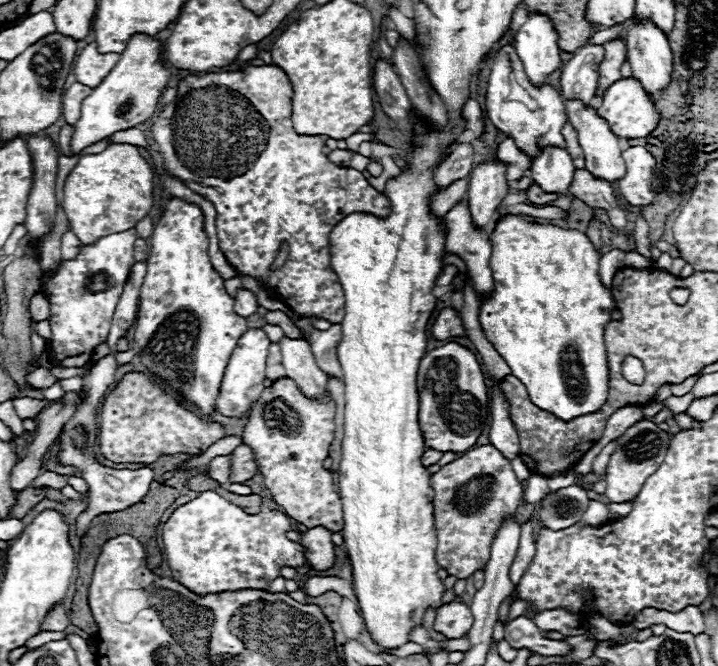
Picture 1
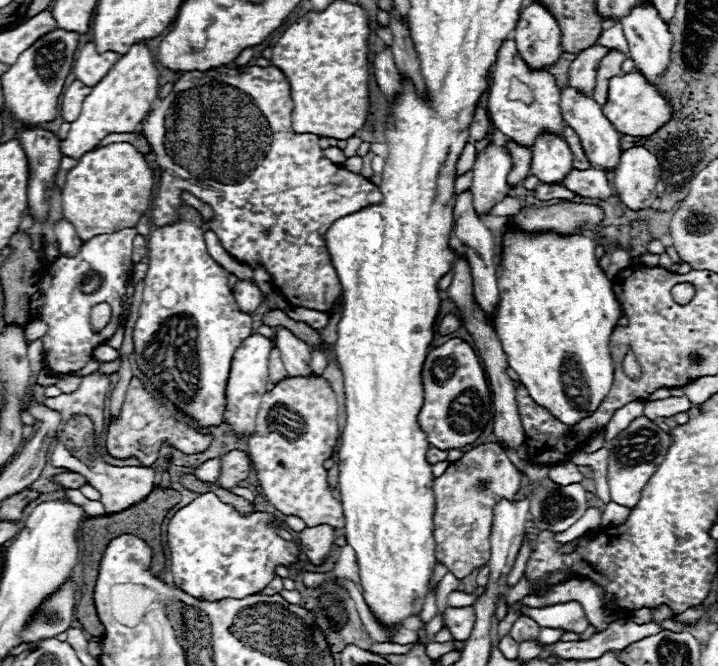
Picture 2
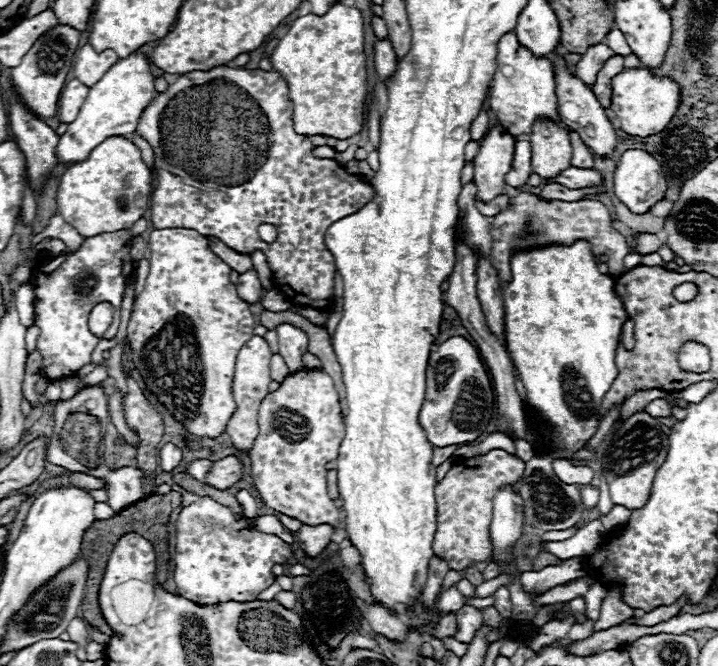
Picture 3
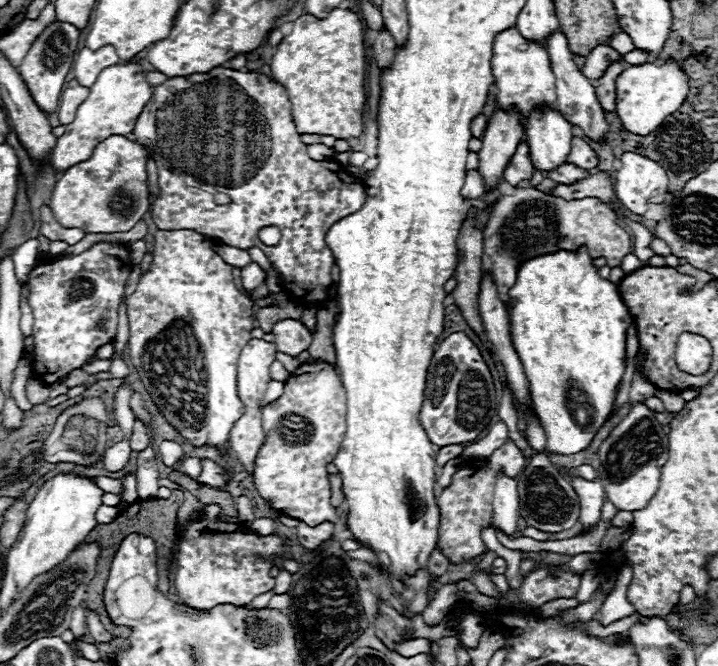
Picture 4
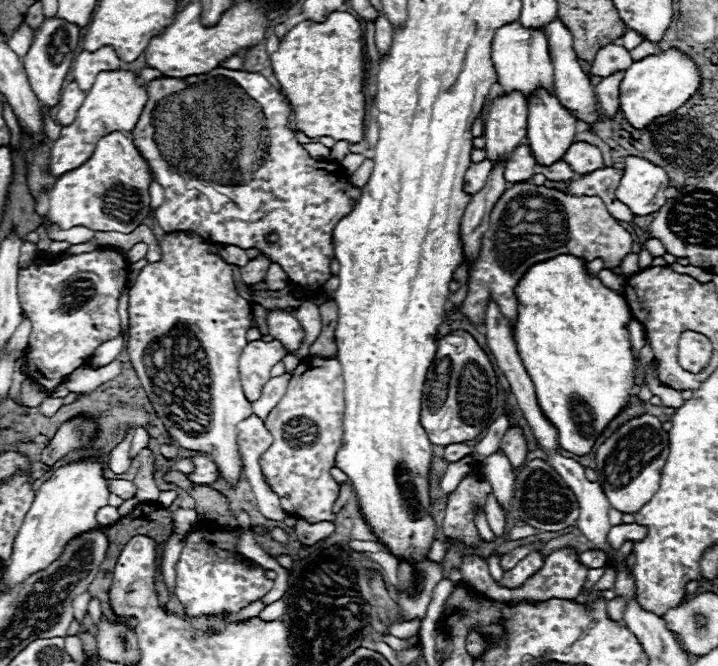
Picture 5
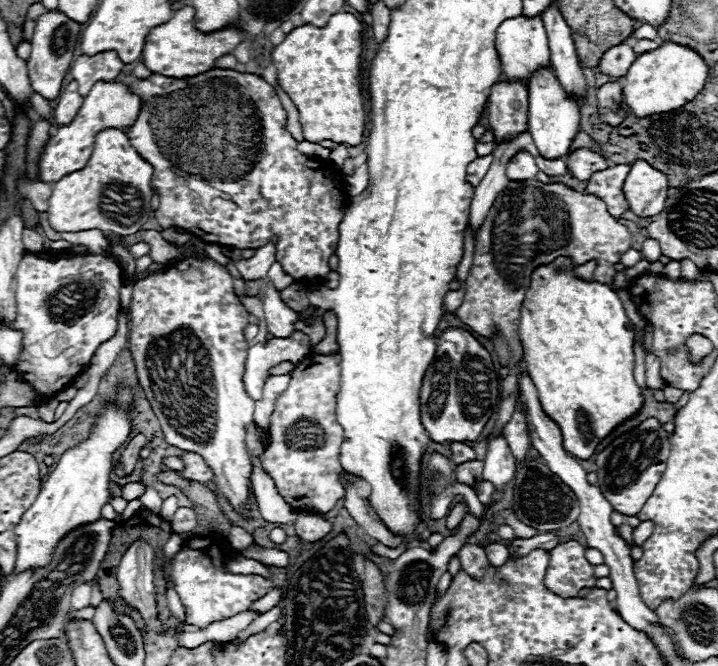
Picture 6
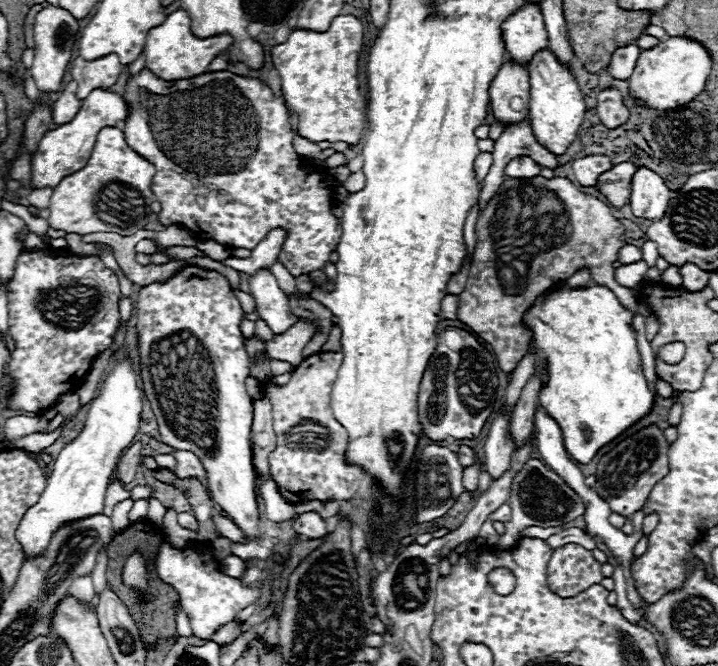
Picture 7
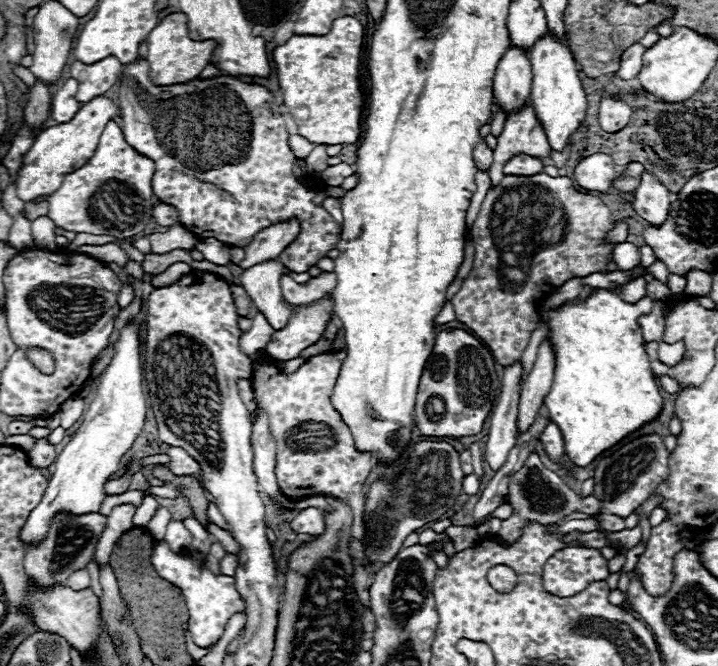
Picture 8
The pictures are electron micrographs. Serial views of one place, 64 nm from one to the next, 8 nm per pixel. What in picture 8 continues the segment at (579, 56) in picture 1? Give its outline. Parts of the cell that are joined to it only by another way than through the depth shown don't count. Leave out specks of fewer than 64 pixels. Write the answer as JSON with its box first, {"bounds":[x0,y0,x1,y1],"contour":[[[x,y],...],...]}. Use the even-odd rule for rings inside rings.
{"bounds":[616,44,646,80],"contour":[[[632,44],[630,48],[626,48],[626,52],[622,54],[620,70],[616,72],[616,76],[622,78],[622,80],[636,78],[642,70],[642,54],[644,52],[646,52],[646,48],[642,48],[640,44]]]}

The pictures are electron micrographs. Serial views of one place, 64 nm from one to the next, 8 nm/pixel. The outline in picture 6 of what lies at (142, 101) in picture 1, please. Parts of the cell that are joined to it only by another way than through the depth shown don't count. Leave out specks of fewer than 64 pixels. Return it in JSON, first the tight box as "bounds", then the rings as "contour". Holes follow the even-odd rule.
{"bounds":[38,82,140,182],"contour":[[[110,82],[110,84],[94,84],[94,88],[90,90],[90,94],[84,98],[76,118],[58,128],[56,134],[50,136],[50,140],[46,142],[42,154],[40,154],[40,162],[38,162],[38,180],[40,182],[58,182],[62,176],[84,168],[90,152],[94,150],[94,138],[102,128],[128,128],[134,124],[136,116],[140,112],[140,100],[138,96],[130,94],[130,90],[124,84],[118,82]]]}

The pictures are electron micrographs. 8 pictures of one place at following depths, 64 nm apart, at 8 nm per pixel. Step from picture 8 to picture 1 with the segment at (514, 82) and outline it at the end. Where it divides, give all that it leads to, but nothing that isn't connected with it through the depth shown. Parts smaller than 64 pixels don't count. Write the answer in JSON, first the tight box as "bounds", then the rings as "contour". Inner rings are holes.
{"bounds":[468,156,508,228],"contour":[[[496,156],[488,162],[480,162],[470,172],[470,186],[468,186],[468,200],[470,200],[470,214],[474,216],[474,224],[484,228],[492,214],[498,210],[500,202],[508,194],[508,180],[506,180],[506,164],[500,162]]]}

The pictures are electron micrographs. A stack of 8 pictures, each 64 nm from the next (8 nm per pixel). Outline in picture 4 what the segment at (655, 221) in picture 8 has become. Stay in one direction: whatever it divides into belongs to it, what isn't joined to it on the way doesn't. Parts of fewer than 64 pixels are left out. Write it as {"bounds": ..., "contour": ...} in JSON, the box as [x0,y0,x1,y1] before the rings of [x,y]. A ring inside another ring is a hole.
{"bounds":[614,152,668,216],"contour":[[[634,152],[622,154],[622,168],[614,176],[614,192],[624,208],[644,216],[650,204],[660,204],[650,202],[650,198],[658,188],[666,188],[666,184],[668,176],[660,164]]]}

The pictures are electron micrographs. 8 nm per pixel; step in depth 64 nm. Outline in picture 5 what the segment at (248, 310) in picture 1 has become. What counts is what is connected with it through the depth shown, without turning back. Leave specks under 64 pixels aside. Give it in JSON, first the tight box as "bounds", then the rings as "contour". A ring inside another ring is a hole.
{"bounds":[240,254,272,286],"contour":[[[260,254],[260,256],[254,258],[254,260],[248,260],[248,264],[240,268],[242,280],[244,280],[246,284],[250,284],[250,286],[262,282],[270,264],[272,264],[272,260],[270,260],[266,254]]]}

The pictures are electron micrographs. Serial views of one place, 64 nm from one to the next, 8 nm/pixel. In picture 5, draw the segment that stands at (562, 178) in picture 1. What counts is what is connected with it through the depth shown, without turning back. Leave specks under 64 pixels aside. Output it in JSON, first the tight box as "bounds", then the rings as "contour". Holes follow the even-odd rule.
{"bounds":[528,90,578,164],"contour":[[[536,90],[530,96],[530,106],[528,106],[528,144],[534,152],[534,158],[538,164],[554,164],[562,160],[566,150],[572,146],[574,136],[576,136],[576,122],[578,118],[560,104],[556,98],[556,92],[548,90]]]}

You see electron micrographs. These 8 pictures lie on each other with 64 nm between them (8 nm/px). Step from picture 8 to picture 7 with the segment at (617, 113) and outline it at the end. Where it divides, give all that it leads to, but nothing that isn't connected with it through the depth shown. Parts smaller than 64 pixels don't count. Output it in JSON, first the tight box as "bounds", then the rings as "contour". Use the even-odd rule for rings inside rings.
{"bounds":[598,88,630,128],"contour":[[[616,88],[602,90],[598,94],[598,118],[606,128],[622,126],[630,116],[630,110],[624,106],[624,100]]]}

